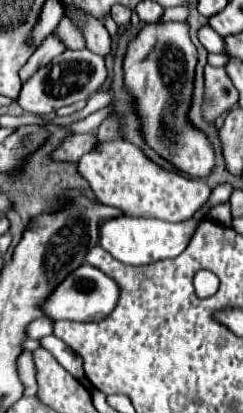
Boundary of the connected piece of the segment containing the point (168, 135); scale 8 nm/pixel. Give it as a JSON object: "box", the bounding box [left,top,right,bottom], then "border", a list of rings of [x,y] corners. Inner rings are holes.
{"box":[125,21,215,179],"border":[[[157,21],[145,25],[129,43],[129,47],[131,51],[125,57],[125,83],[129,87],[129,93],[135,97],[147,143],[185,175],[193,179],[209,175],[215,163],[213,147],[201,131],[187,123],[185,117],[197,63],[197,51],[189,37],[187,21]],[[141,47],[145,51],[141,51]]]}

